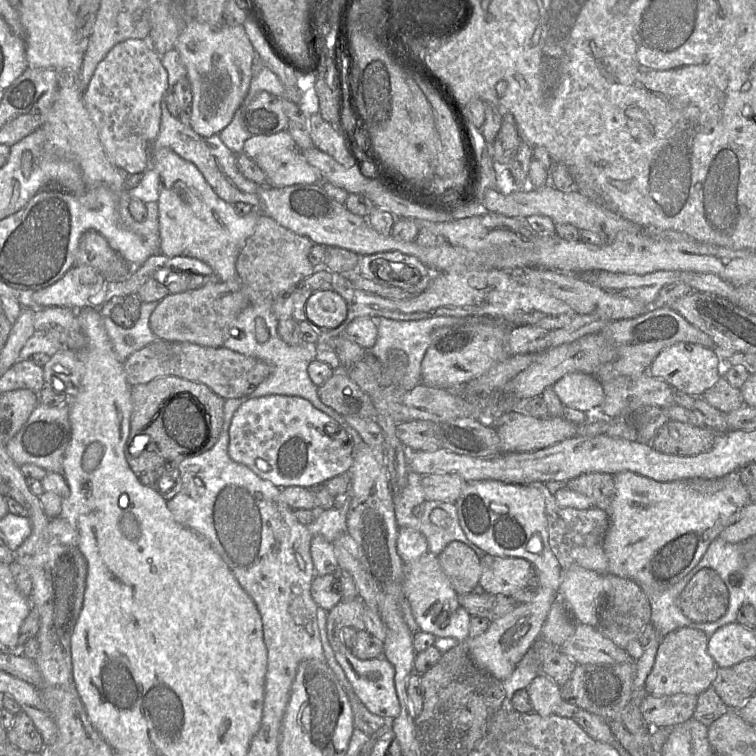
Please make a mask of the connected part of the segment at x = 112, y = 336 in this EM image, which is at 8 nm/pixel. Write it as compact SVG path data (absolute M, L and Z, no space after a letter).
M142 302L140 316L131 328L122 328L115 324L110 316L103 317L107 335L113 350L121 363L137 350L144 348L158 339L152 332L149 319L159 302Z

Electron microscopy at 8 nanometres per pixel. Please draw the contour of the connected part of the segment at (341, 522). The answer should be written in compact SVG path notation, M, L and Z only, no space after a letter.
M351 493L341 508L319 509L315 520L305 525L313 534L323 536L333 542L339 535L347 532L347 516L351 502Z

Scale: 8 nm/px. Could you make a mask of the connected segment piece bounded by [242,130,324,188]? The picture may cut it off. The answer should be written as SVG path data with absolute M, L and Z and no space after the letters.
M287 130L272 135L252 136L245 141L242 152L263 170L268 184L272 187L282 188L296 184L318 184L324 181L320 172L306 161Z

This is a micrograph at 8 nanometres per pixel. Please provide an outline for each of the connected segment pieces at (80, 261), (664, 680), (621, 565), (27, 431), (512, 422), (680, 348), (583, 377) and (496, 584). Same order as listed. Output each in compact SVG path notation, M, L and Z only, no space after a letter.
M86 231L80 238L74 266L90 266L107 281L120 281L132 272L127 263L97 231Z
M690 627L679 628L661 637L652 670L645 682L646 693L652 696L699 695L710 687L717 665L708 653L708 638L703 631Z
M631 471L613 477L615 497L604 539L608 573L635 581L644 592L680 581L698 564L730 518L749 503L748 491L736 471L723 476L723 487L713 493L699 491L690 480L658 482Z
M38 403L28 420L18 433L5 445L14 462L23 464L35 464L47 472L63 472L63 459L65 450L71 438L71 425L69 421L69 406L59 405L49 407Z
M520 411L498 416L492 427L500 440L500 452L532 452L577 435L579 426L561 417L534 418Z
M677 342L663 349L652 361L649 374L693 397L702 397L723 374L724 363L717 351L691 342Z
M567 374L552 389L565 407L582 412L600 407L604 401L603 383L593 374Z
M485 555L481 559L481 591L511 597L527 587L532 564L523 558Z

